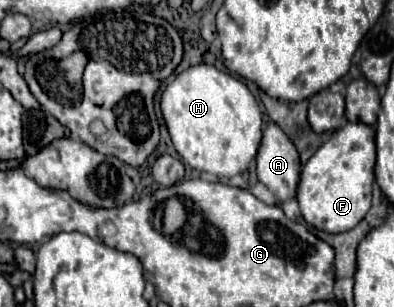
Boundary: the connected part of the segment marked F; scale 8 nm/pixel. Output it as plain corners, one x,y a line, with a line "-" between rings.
347,122
303,166
297,200
303,218
325,232
355,228
371,208
375,168
375,130
363,122

